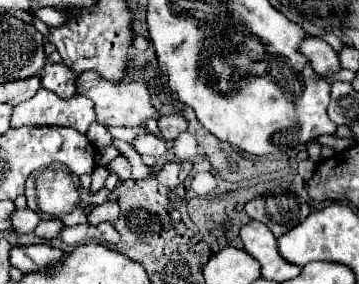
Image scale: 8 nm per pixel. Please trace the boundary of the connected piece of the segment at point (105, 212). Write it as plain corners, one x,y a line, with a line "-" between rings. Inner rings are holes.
108,201
104,203
104,205
98,205
92,213
90,213
90,217
88,217
88,223
90,225
100,225
100,223
104,223
104,221
114,221
118,217
118,209
116,207
108,207

